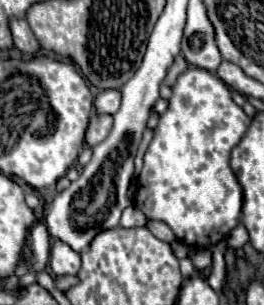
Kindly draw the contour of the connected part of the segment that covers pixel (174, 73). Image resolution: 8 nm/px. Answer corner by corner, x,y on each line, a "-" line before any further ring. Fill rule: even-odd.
179,54
177,60
173,62
171,70
169,70
169,86
173,86
173,82
177,80
177,76
179,76
183,70
187,70
187,62
185,62
185,58

